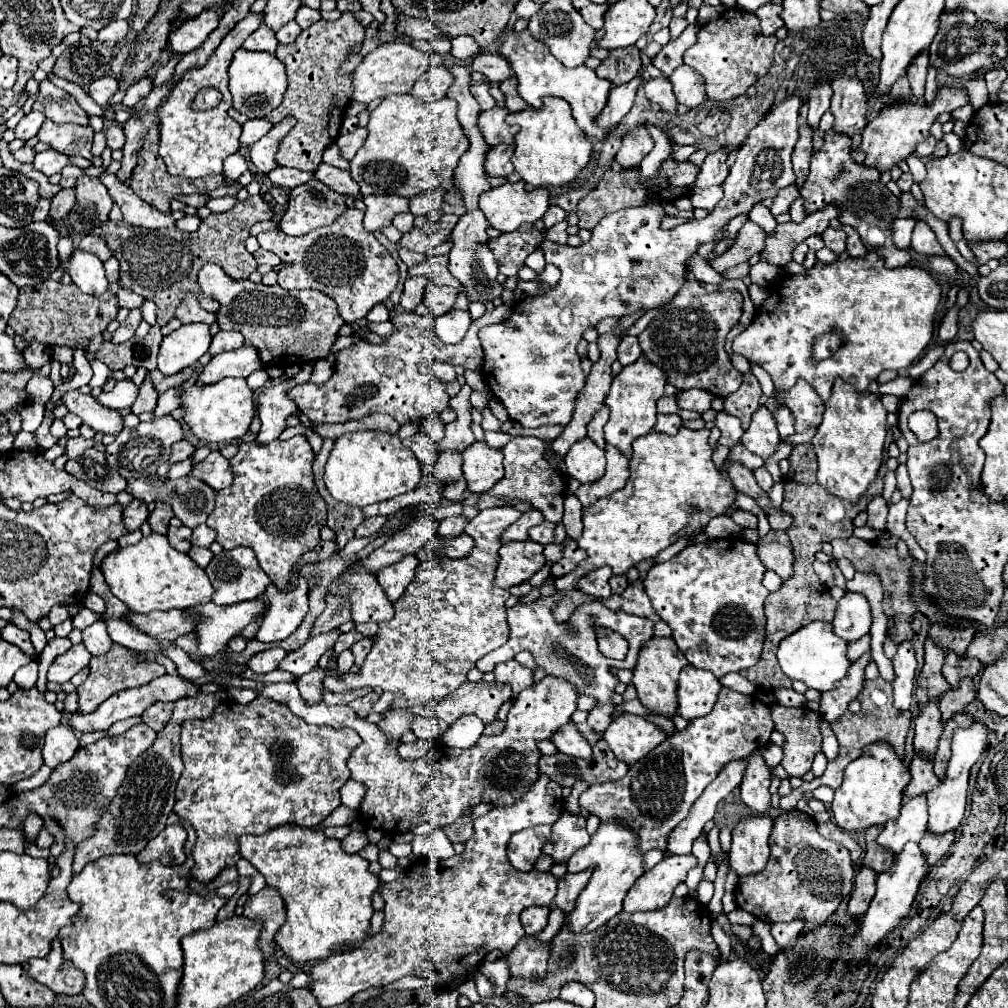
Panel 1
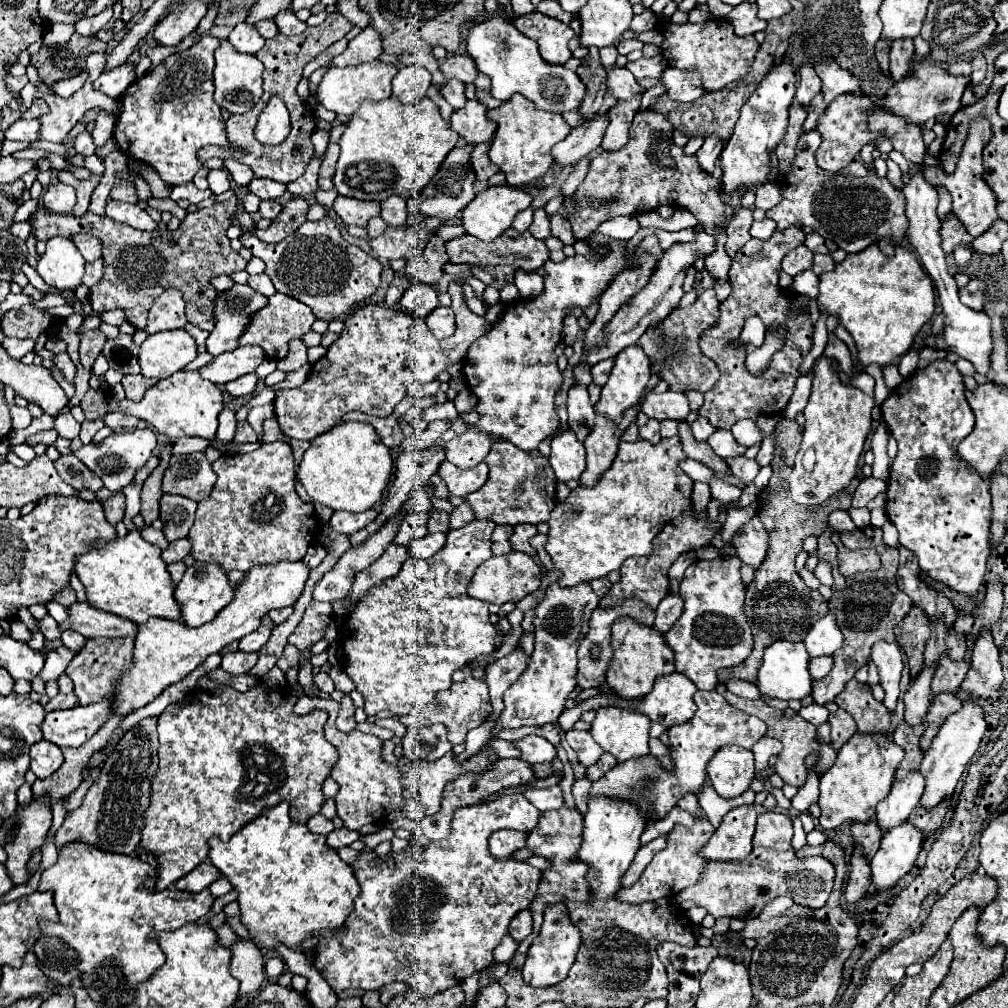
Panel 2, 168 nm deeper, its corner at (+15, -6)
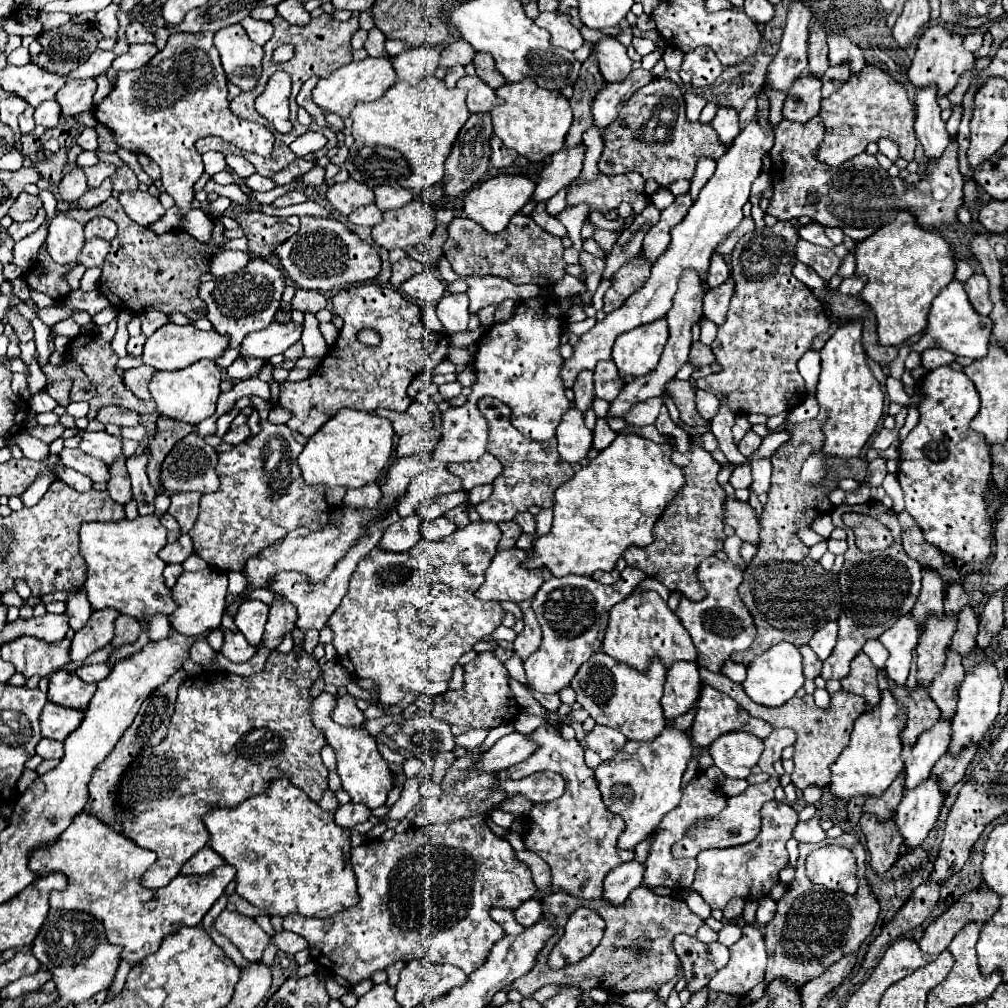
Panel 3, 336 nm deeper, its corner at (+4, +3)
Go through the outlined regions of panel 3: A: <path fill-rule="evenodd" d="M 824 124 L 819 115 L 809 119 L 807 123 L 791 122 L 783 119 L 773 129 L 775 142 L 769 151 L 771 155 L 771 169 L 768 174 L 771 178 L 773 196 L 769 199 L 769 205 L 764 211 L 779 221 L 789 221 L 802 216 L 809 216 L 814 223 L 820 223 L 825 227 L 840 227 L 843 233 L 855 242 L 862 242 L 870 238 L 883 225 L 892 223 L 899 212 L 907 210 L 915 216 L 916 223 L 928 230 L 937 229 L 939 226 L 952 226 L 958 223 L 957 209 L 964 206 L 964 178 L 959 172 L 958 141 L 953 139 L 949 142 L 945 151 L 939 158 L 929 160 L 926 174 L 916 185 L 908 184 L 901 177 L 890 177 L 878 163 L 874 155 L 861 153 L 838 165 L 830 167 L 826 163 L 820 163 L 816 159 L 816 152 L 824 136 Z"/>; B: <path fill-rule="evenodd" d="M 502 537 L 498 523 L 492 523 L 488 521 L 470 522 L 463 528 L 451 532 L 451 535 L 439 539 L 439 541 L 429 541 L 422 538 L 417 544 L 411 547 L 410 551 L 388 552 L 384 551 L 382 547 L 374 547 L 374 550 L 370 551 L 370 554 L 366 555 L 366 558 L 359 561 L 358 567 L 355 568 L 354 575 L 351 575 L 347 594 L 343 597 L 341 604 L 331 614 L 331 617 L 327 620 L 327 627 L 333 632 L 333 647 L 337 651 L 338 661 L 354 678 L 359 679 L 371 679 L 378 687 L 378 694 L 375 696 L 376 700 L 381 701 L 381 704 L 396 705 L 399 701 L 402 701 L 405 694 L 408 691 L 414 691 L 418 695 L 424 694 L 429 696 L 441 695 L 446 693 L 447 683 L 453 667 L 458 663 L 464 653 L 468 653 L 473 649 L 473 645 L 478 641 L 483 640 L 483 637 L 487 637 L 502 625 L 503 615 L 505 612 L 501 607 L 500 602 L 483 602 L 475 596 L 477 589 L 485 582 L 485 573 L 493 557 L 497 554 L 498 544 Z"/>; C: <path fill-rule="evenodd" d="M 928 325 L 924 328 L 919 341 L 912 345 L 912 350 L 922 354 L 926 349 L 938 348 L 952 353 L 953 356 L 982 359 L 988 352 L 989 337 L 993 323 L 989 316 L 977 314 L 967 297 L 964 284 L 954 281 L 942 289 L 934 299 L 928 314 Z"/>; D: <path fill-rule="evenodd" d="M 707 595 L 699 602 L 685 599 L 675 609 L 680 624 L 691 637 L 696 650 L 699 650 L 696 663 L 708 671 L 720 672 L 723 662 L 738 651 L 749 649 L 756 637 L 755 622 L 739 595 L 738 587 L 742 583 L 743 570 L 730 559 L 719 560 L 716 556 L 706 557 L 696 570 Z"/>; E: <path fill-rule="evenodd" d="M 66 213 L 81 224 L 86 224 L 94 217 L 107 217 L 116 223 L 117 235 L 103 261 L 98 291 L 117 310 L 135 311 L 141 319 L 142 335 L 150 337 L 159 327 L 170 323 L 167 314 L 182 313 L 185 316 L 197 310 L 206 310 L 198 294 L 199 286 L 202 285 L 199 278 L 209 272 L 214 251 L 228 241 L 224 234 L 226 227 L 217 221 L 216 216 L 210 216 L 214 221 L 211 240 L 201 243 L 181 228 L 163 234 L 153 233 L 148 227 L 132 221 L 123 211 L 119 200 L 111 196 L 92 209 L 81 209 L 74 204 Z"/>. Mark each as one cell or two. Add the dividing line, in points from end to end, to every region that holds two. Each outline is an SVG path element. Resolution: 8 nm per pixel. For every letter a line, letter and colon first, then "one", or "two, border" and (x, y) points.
A: one
B: one
C: one
D: one
E: two, border (138, 314), (147, 310), (161, 311), (166, 314)

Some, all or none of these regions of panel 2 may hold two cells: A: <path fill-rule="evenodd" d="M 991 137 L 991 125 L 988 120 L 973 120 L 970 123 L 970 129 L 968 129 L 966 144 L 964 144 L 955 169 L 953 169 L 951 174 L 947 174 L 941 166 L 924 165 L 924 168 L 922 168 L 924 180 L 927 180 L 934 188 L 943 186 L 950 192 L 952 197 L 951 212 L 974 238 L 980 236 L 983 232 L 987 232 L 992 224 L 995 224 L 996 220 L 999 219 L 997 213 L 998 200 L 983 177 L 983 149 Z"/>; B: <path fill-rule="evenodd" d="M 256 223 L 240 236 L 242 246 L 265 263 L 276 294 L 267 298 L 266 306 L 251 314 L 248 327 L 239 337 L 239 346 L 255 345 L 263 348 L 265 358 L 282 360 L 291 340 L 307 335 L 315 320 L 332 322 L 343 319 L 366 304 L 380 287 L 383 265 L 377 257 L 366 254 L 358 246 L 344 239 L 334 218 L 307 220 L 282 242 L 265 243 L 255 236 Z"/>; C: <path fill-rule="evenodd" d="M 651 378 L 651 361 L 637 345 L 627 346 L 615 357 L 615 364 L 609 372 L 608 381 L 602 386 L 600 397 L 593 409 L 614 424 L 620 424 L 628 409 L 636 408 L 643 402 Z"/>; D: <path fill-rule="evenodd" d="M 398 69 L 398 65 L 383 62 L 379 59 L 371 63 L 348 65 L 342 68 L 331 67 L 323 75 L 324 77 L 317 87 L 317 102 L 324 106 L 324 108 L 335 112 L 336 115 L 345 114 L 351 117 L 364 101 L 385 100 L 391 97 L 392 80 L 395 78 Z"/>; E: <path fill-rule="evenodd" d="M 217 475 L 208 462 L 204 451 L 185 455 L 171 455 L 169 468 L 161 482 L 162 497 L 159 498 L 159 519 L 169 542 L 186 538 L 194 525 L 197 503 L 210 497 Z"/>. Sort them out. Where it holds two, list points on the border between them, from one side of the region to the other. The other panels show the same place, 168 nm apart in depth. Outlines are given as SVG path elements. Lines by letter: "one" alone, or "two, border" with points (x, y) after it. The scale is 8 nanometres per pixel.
A: one
B: two, border (276, 292), (295, 297), (305, 303), (311, 309), (316, 319)
C: one
D: one
E: two, border (163, 493), (169, 492), (183, 495), (196, 503)

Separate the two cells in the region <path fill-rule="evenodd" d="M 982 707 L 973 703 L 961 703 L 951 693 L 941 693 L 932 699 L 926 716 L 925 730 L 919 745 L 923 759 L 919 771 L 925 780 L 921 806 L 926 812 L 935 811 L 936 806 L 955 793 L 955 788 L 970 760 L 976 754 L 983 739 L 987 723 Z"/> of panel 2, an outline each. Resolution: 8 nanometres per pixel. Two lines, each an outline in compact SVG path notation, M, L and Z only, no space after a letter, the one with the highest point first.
M941 693L932 699L926 716L925 730L919 741L922 753L928 751L929 744L934 740L936 733L940 731L940 727L944 724L944 721L948 719L953 712L960 709L961 706L962 703L960 699L951 693Z
M963 703L960 709L944 721L940 731L936 733L934 740L929 744L928 751L923 753L923 759L919 771L925 780L924 793L921 806L926 812L935 811L936 806L955 793L955 788L965 772L970 760L976 754L978 746L983 739L987 723L984 720L985 712L982 707L973 703Z

